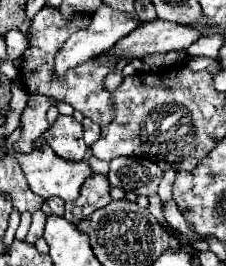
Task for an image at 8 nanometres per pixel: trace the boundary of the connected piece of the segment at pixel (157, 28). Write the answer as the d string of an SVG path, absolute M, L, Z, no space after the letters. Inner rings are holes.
M154 20L138 26L134 32L130 32L126 38L122 38L116 46L114 52L124 58L144 58L146 54L154 52L172 52L172 50L182 50L194 44L200 38L198 28L180 28L176 22L166 22L166 20Z

